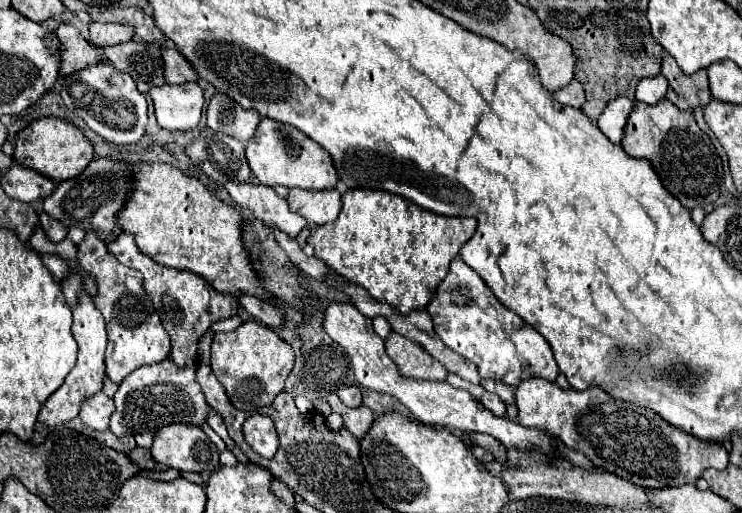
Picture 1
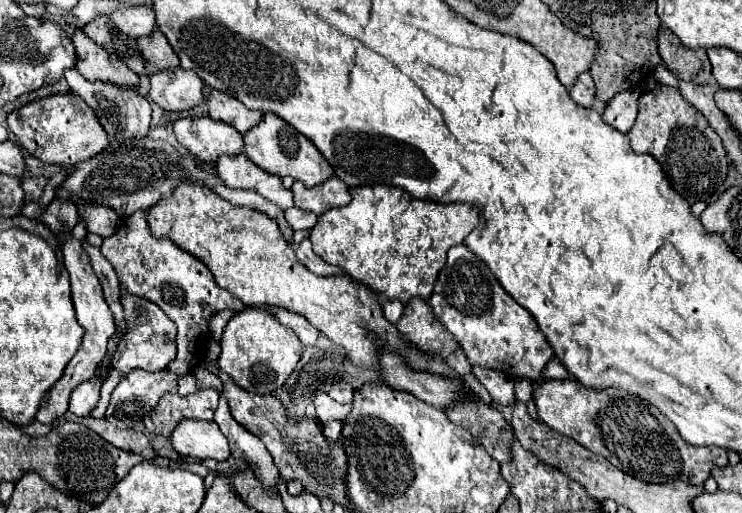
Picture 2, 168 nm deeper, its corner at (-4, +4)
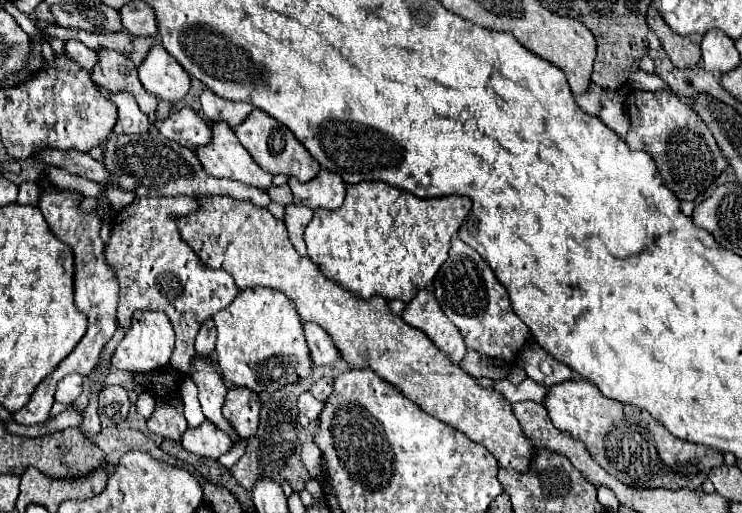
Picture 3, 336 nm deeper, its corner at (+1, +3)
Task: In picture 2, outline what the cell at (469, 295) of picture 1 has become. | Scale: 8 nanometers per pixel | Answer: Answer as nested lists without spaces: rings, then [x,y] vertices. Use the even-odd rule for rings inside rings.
[[[465,244],[449,250],[447,264],[437,276],[429,304],[433,306],[435,316],[441,318],[441,324],[445,324],[461,344],[471,364],[501,370],[511,378],[525,376],[535,380],[553,358],[553,350],[533,316],[503,290],[489,266],[467,250]]]

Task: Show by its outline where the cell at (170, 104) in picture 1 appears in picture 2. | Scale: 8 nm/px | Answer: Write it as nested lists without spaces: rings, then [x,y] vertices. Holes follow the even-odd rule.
[[[161,70],[149,76],[149,96],[163,110],[189,110],[203,100],[203,82],[195,72],[189,70]]]

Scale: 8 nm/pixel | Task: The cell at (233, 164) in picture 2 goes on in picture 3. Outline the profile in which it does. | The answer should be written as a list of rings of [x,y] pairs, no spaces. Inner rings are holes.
[[[210,123],[210,127],[214,135],[212,141],[206,147],[196,149],[196,155],[208,175],[226,177],[264,191],[272,187],[272,175],[264,173],[254,163],[226,123]]]

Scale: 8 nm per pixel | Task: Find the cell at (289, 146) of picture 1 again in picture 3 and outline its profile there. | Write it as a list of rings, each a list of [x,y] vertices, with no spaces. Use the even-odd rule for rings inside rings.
[[[254,109],[244,123],[240,123],[234,129],[238,141],[248,149],[248,153],[252,155],[252,159],[260,165],[260,169],[264,169],[270,175],[290,175],[296,177],[300,183],[310,181],[312,177],[316,177],[316,173],[320,173],[320,165],[318,161],[308,153],[308,149],[290,133],[290,129],[286,129],[282,123],[278,123],[274,117],[270,117],[268,113]]]

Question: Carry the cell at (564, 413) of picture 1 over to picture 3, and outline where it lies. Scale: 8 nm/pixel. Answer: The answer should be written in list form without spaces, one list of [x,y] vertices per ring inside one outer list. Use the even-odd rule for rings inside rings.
[[[568,379],[548,389],[544,407],[556,429],[580,439],[594,461],[630,487],[650,489],[700,489],[714,465],[722,465],[722,453],[674,437],[648,411],[636,405],[604,397],[586,379]]]

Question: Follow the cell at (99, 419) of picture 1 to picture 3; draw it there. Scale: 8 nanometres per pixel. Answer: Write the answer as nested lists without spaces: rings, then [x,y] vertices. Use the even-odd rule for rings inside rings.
[[[72,373],[72,375],[64,377],[64,379],[60,381],[60,385],[56,387],[54,399],[56,399],[58,403],[64,403],[64,405],[74,403],[74,401],[78,399],[78,395],[82,393],[82,381],[84,381],[84,377],[78,375],[78,373]]]

